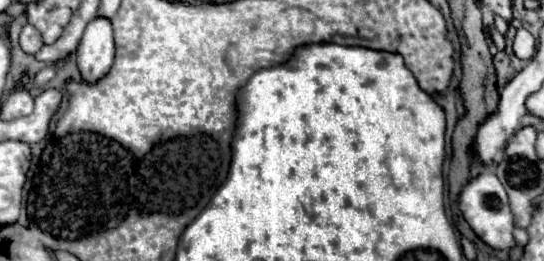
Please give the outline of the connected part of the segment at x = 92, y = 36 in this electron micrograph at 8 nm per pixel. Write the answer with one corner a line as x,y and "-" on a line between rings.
95,17
83,31
79,49
77,49
77,65
85,81
99,81
103,73
113,65
113,27
105,17

